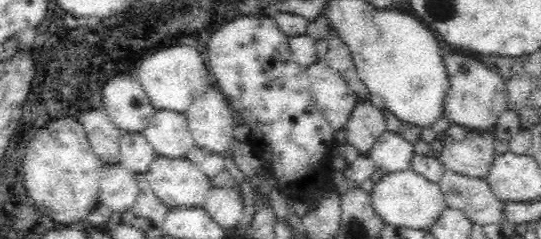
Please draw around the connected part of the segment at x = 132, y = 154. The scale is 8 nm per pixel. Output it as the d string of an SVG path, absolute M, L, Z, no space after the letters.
M124 133L119 145L119 162L135 176L147 174L152 160L158 157L142 133Z

